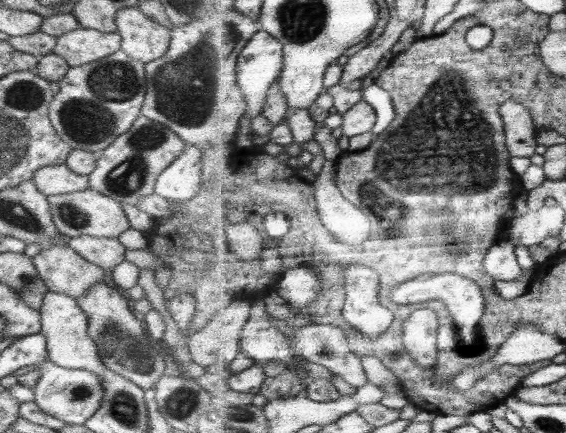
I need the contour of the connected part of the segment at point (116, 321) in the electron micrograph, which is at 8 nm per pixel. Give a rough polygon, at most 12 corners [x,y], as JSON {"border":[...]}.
{"border":[[126,294],[76,297],[100,359],[143,391],[165,375]]}

